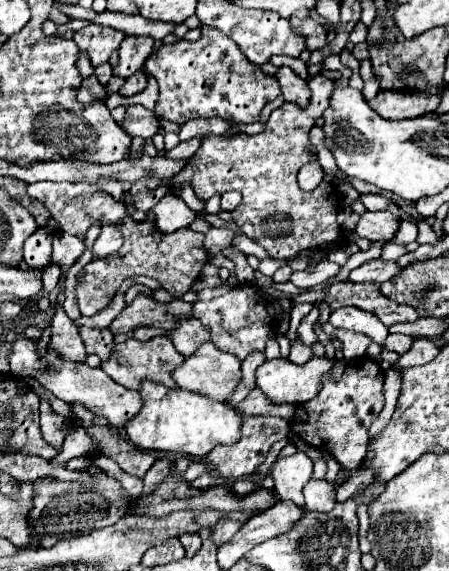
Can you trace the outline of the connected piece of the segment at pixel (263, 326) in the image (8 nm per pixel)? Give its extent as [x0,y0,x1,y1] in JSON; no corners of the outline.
[193,283,275,361]

